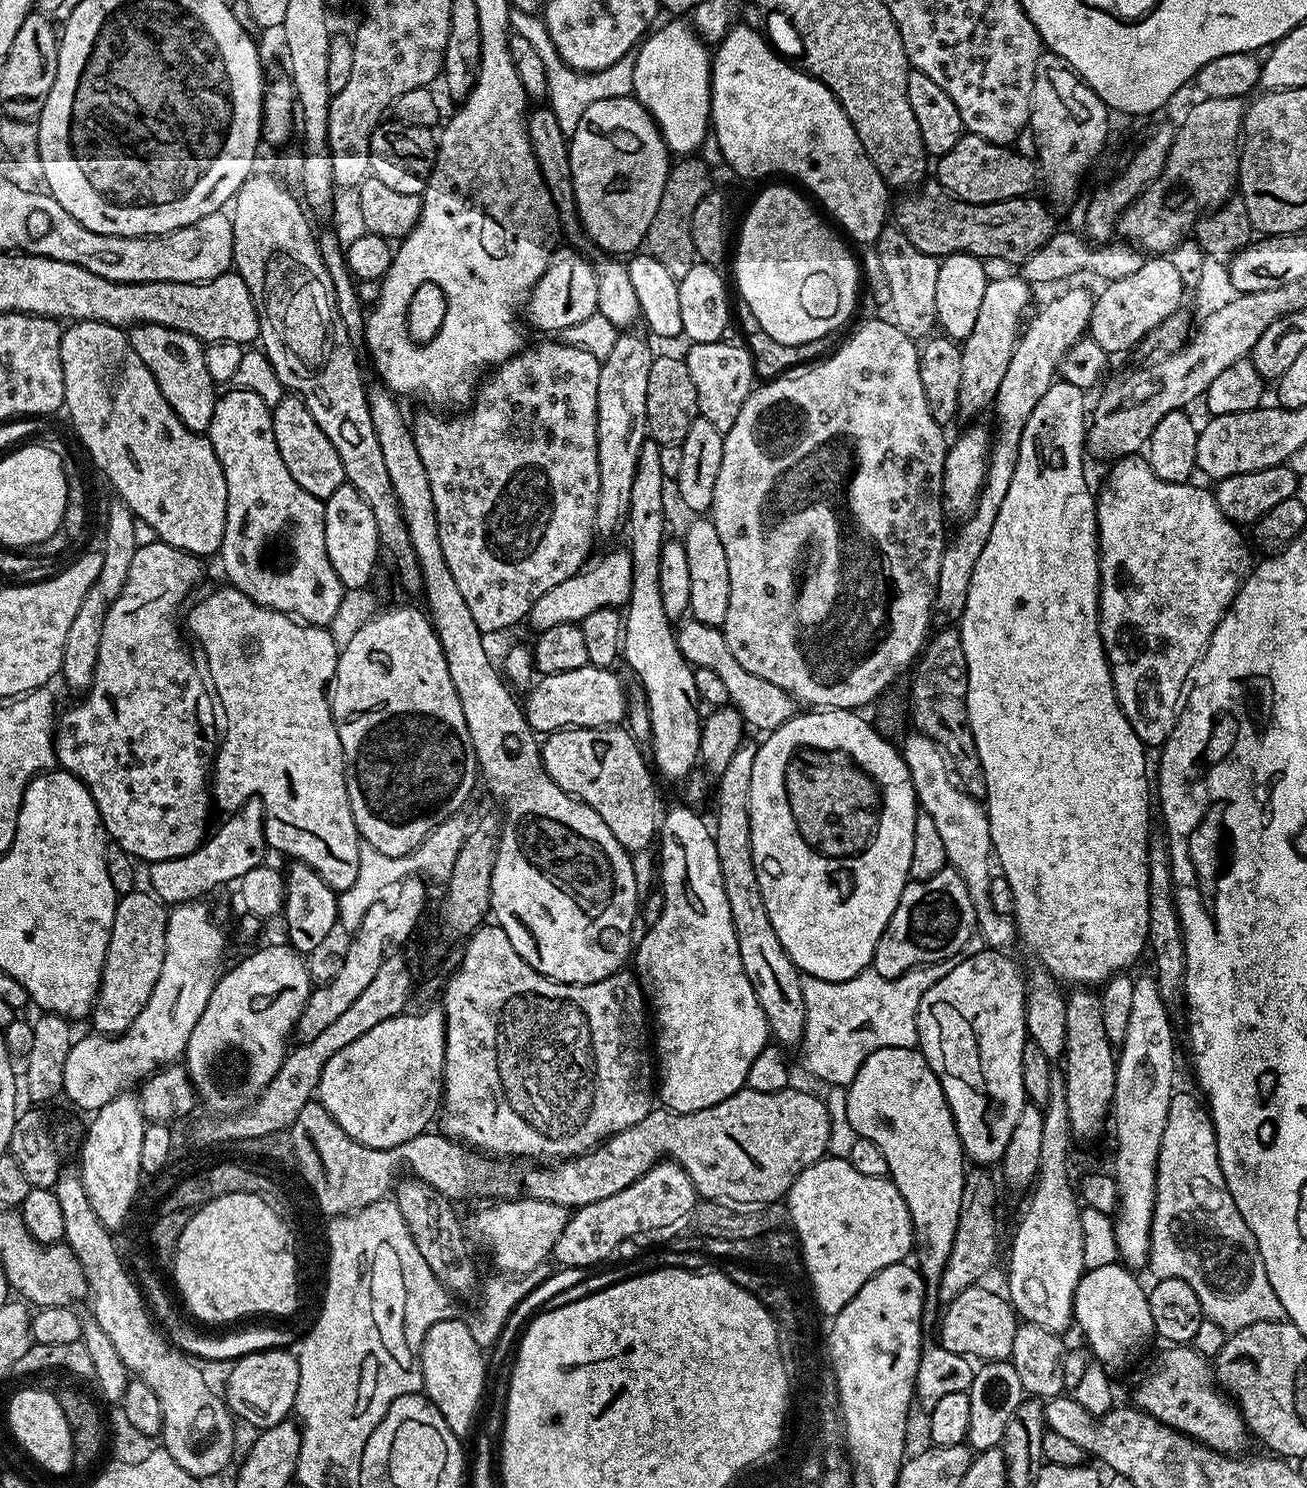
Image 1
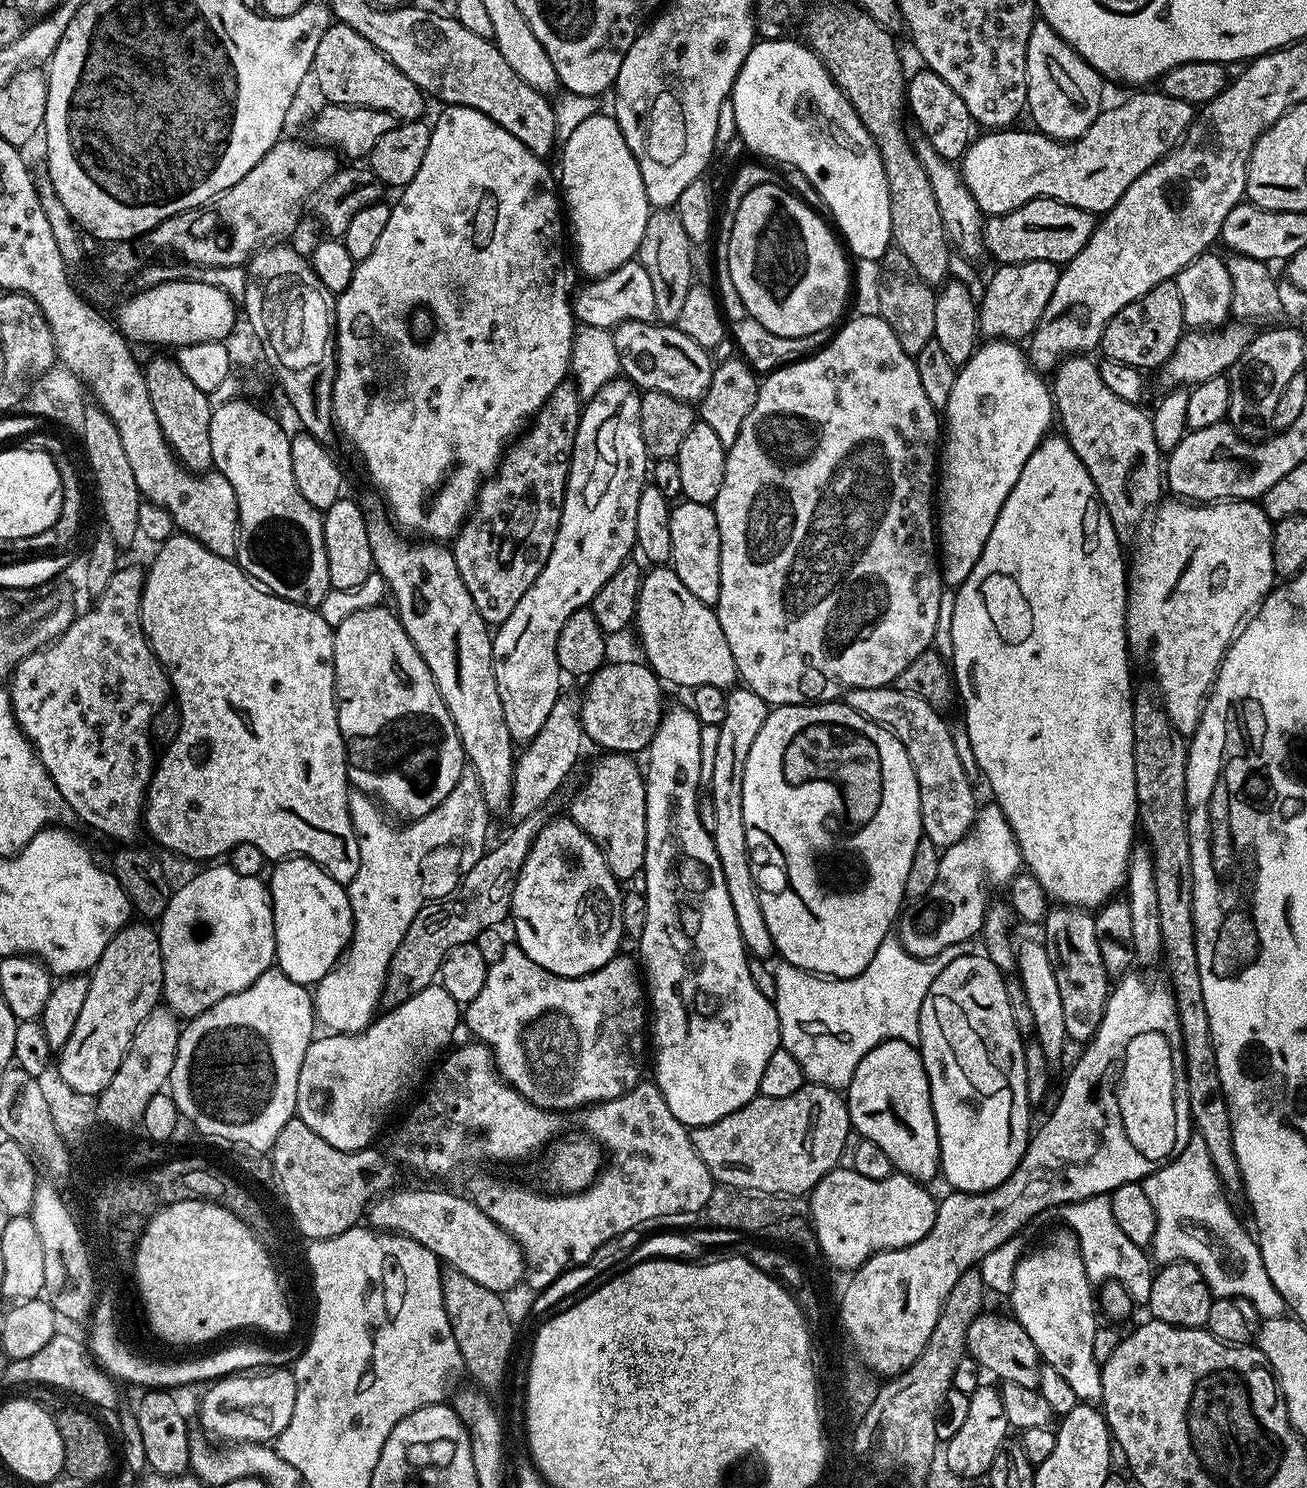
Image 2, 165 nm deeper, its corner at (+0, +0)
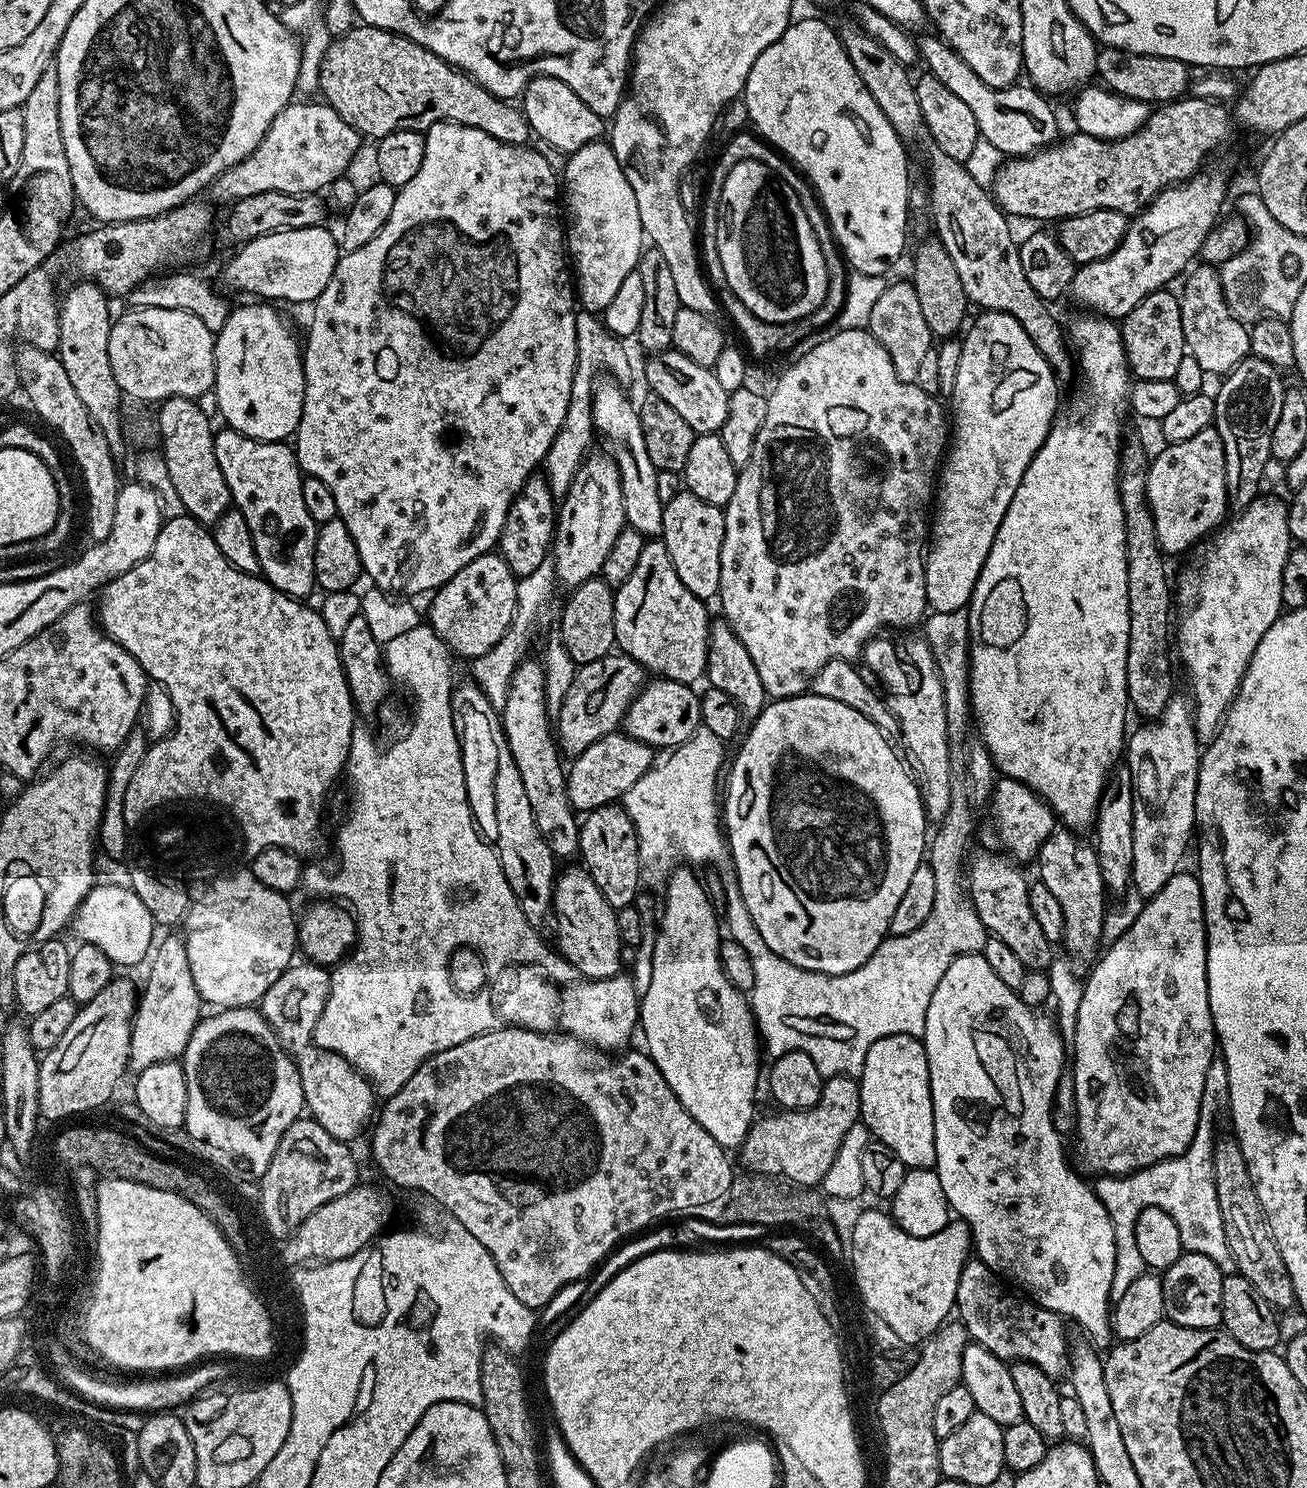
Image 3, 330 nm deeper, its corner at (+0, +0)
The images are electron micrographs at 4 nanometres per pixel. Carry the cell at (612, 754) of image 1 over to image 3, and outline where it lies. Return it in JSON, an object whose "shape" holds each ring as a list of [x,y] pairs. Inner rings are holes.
{"shape":[[[607,804],[587,813],[580,824],[580,851],[583,867],[587,868],[594,886],[602,890],[602,898],[617,908],[631,908],[642,891],[640,883],[640,847],[634,822],[623,807]]]}

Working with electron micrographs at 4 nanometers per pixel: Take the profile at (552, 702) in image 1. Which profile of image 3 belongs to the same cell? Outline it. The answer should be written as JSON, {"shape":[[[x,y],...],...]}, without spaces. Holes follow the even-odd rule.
{"shape":[[[656,678],[645,683],[640,693],[630,702],[628,713],[624,715],[622,731],[624,735],[638,742],[648,744],[653,750],[671,750],[687,740],[702,727],[700,722],[700,696],[691,684],[677,680]]]}

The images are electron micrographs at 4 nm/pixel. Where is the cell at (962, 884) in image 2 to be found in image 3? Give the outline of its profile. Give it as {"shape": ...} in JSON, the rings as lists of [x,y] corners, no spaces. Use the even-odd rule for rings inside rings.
{"shape":[[[1000,776],[992,785],[992,795],[986,805],[988,816],[992,819],[992,836],[1001,844],[1003,851],[1013,861],[1035,861],[1040,854],[1040,847],[1057,831],[1058,821],[1052,808],[1037,792],[1030,790],[1022,782],[1009,776]]]}

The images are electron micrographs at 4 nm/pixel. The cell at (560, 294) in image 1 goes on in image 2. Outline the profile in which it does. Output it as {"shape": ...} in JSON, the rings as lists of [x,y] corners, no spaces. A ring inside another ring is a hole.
{"shape":[[[629,262],[622,265],[618,270],[599,278],[592,278],[587,281],[585,288],[575,289],[572,300],[572,311],[575,319],[581,325],[589,324],[599,328],[614,329],[627,320],[637,320],[638,322],[653,323],[656,320],[656,310],[654,308],[654,285],[650,282],[650,274],[639,262]]]}

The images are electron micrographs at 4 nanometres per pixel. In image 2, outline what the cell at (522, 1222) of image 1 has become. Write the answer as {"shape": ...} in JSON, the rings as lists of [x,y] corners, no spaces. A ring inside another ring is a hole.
{"shape":[[[436,1188],[389,1190],[368,1205],[367,1222],[375,1231],[407,1236],[433,1252],[451,1271],[474,1278],[478,1286],[508,1294],[524,1280],[524,1252],[520,1244],[502,1226],[486,1216],[467,1195],[439,1192]]]}

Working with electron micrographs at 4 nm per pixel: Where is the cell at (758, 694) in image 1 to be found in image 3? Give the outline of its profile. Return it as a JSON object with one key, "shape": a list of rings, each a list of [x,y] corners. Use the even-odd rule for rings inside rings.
{"shape":[[[652,538],[645,543],[642,555],[638,557],[638,566],[634,566],[634,574],[630,574],[630,578],[626,578],[626,582],[615,589],[614,595],[616,644],[623,655],[634,658],[649,673],[656,672],[652,674],[666,680],[695,685],[696,679],[705,675],[708,666],[709,605],[682,586],[682,578],[678,578],[674,562],[670,562],[663,539]]]}

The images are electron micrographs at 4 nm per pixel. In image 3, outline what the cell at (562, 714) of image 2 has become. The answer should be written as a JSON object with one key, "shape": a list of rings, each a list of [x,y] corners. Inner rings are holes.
{"shape":[[[609,654],[589,664],[577,667],[576,677],[570,682],[570,690],[560,699],[560,707],[554,712],[554,736],[565,757],[575,758],[598,738],[609,736],[623,725],[624,715],[628,713],[630,702],[640,693],[646,683],[646,670],[634,658],[623,654]]]}

